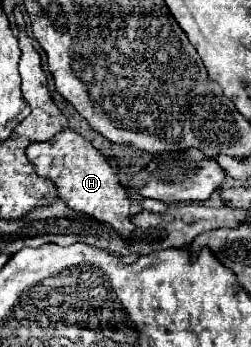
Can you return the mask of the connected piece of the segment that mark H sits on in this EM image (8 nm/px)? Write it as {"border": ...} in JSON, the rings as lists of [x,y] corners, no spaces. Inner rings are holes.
{"border":[[[62,129],[58,135],[52,137],[52,141],[42,143],[30,143],[26,149],[26,155],[30,163],[36,167],[36,173],[40,177],[52,179],[58,187],[58,195],[80,213],[86,213],[94,219],[110,223],[124,239],[130,237],[134,231],[134,225],[130,223],[130,199],[126,189],[120,185],[116,171],[110,167],[106,157],[88,143],[82,135],[78,135],[72,129]]]}

